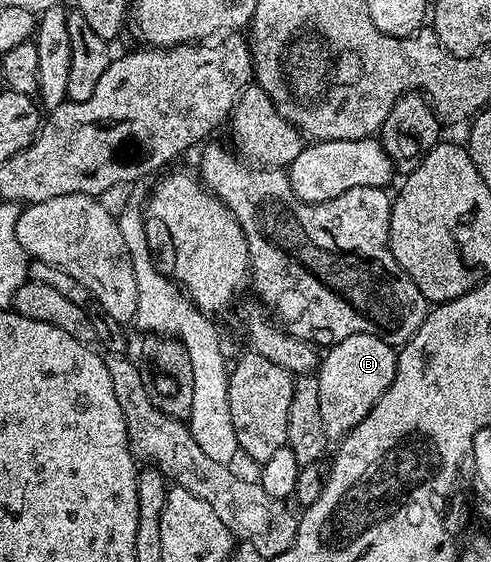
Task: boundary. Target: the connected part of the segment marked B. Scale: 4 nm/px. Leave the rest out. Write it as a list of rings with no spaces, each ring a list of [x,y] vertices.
[[[350,334],[350,338],[342,338],[325,352],[328,353],[325,356],[323,353],[315,373],[318,380],[319,413],[322,414],[323,427],[329,441],[339,442],[351,434],[354,426],[358,426],[358,422],[362,422],[362,418],[366,418],[370,410],[374,410],[378,398],[382,398],[382,394],[386,394],[386,390],[394,382],[398,352],[393,345],[374,334]]]

